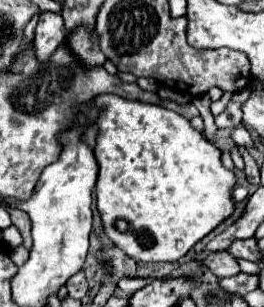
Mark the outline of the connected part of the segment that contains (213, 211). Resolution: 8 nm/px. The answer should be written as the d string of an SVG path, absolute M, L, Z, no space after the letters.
M99 95L93 103L103 107L99 119L93 123L99 127L95 145L95 157L99 163L99 179L95 187L97 209L107 237L119 249L135 261L173 263L219 223L233 215L233 187L237 183L235 173L223 167L221 151L211 145L203 133L195 131L183 115L161 105L129 101L117 95Z

